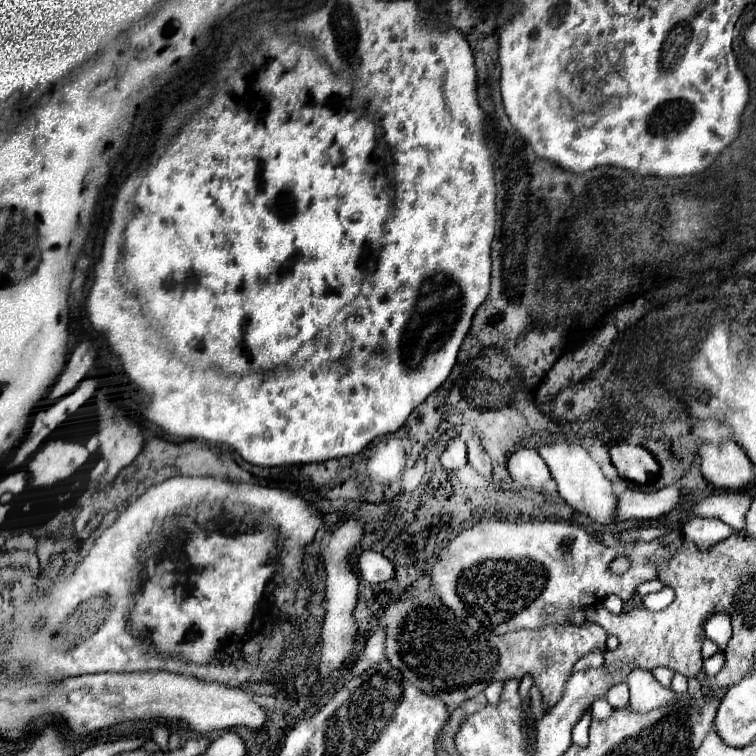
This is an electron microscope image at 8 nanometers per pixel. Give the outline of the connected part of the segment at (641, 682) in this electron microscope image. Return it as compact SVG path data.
M632 670L626 682L630 686L630 706L636 712L650 712L680 700L676 692L672 692L670 688L662 688L652 672Z

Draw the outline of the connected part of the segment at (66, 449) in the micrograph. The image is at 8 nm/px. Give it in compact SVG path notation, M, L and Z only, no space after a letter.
M50 440L42 446L40 452L28 464L30 484L56 484L72 476L86 460L88 450L76 440Z

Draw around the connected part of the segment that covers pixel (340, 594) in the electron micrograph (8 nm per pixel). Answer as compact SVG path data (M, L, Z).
M350 518L342 526L338 526L330 538L330 544L326 546L324 552L324 562L326 562L326 572L328 572L328 582L326 582L326 620L322 628L322 658L318 664L320 680L328 680L334 670L338 670L354 652L356 636L358 636L358 626L354 620L354 608L358 604L358 576L352 570L350 556L354 548L362 540L362 526L358 520Z

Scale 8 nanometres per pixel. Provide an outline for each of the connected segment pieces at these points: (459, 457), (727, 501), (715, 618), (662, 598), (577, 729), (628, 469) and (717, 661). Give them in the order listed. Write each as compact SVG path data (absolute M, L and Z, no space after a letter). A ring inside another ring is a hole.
M454 438L448 448L444 450L442 454L442 466L446 470L460 470L462 466L468 464L468 458L466 458L466 444L460 440L460 438Z
M724 492L714 494L699 502L692 508L693 516L704 516L704 518L718 518L724 524L732 526L736 532L744 528L744 512L748 510L748 504L752 502L752 496L748 492Z
M716 612L712 614L706 624L704 624L704 634L718 644L720 650L726 648L730 636L732 636L732 626L730 626L730 614L728 612Z
M664 588L662 592L656 592L656 594L648 594L642 602L648 610L664 610L666 606L670 606L674 600L674 592L670 588Z
M590 714L580 718L580 722L572 728L572 742L586 748L588 746L588 728L590 728Z
M626 442L612 444L610 458L620 476L636 484L646 484L660 472L660 464L656 462L656 458L642 446L630 446Z
M716 652L712 658L704 660L704 672L706 672L706 676L716 676L722 666L724 666L724 656L720 652Z

